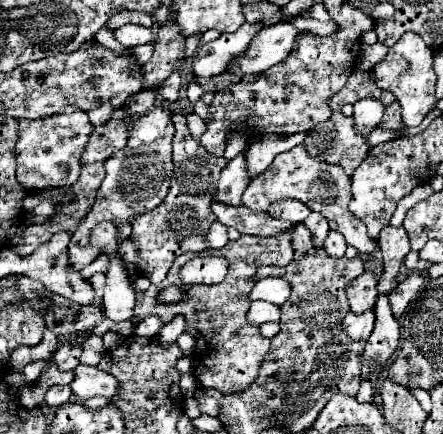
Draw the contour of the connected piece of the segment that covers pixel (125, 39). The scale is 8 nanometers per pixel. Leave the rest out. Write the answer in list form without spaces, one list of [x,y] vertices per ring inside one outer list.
[[[127,24],[119,30],[115,30],[115,38],[125,46],[125,48],[135,48],[141,44],[153,44],[153,32],[143,26]]]

